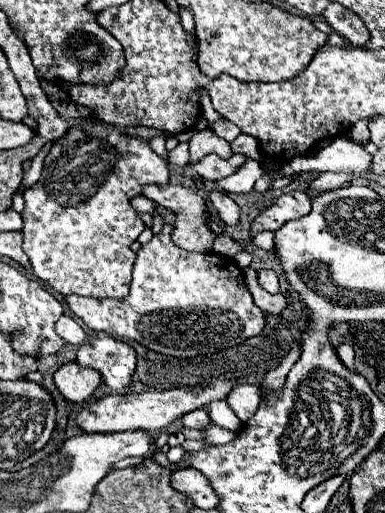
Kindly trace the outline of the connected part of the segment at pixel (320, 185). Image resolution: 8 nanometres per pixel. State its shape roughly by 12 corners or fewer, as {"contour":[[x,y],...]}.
{"contour":[[320,172],[310,184],[312,190],[324,192],[356,182],[350,174]]}

